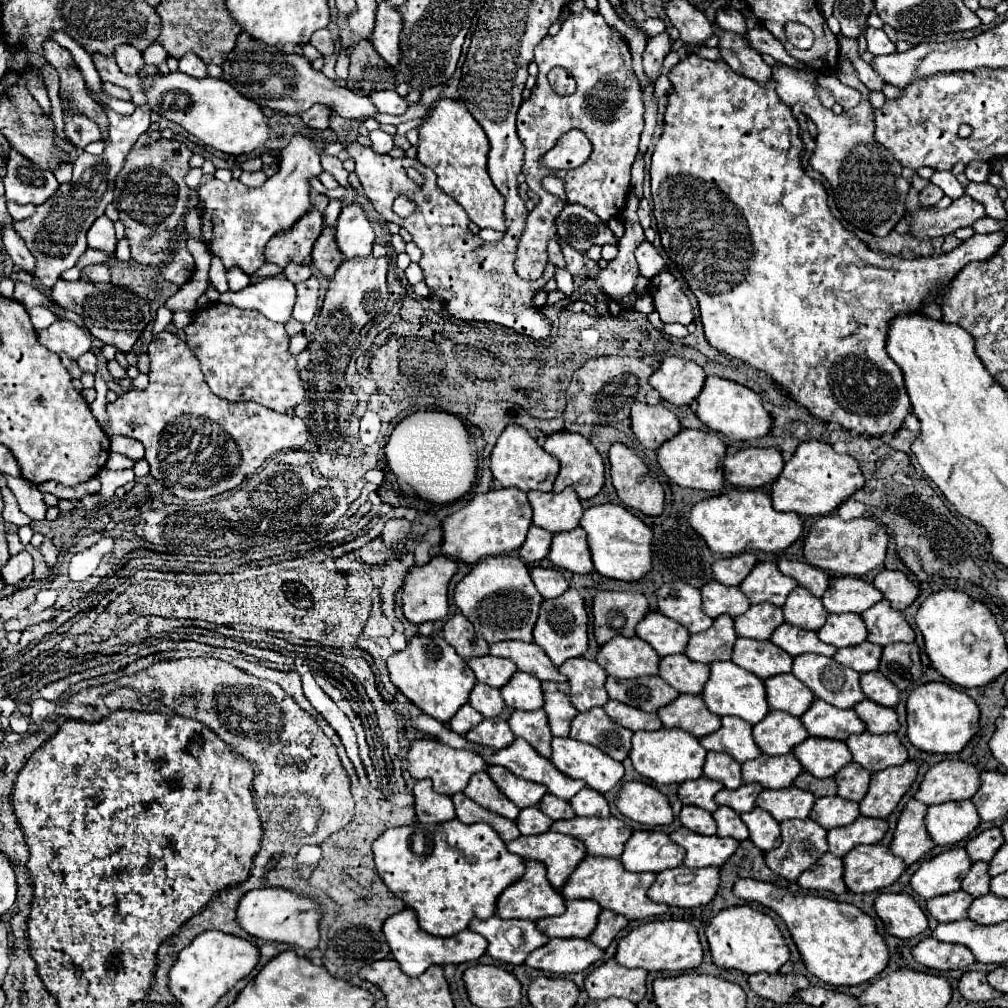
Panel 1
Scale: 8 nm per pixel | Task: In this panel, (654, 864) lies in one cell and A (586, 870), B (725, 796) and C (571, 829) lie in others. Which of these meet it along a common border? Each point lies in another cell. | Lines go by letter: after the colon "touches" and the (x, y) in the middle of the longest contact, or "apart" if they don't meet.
A: touches (634, 871)
B: apart
C: touches (624, 844)

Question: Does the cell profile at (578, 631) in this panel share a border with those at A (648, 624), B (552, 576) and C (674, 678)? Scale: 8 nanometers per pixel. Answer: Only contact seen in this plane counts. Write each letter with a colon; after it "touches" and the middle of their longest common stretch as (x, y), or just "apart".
A: apart
B: touches (558, 595)
C: apart

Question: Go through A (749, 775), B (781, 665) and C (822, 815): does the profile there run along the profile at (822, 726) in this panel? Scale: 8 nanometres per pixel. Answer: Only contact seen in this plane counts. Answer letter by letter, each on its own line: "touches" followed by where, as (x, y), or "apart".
A: apart
B: apart
C: apart

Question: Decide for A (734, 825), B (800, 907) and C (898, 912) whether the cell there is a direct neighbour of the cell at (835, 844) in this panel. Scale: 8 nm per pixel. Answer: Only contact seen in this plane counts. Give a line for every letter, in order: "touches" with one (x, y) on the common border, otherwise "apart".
A: apart
B: apart
C: apart

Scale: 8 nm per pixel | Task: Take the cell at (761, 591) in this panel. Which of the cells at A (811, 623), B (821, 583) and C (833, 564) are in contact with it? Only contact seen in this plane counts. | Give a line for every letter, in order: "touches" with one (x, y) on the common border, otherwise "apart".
A: touches (788, 594)
B: touches (786, 574)
C: apart

